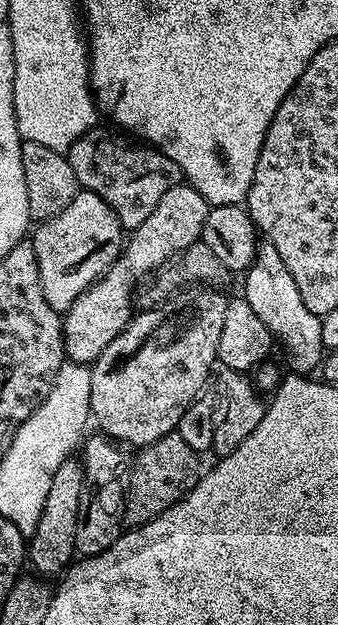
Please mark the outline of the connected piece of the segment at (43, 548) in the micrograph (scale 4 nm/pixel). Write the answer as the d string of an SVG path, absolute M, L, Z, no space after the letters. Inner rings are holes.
M80 460L64 461L51 478L51 488L47 492L47 503L43 503L43 515L39 527L35 527L27 541L27 561L38 569L36 572L64 574L75 557L75 527L79 519L79 499L83 495L85 469Z

